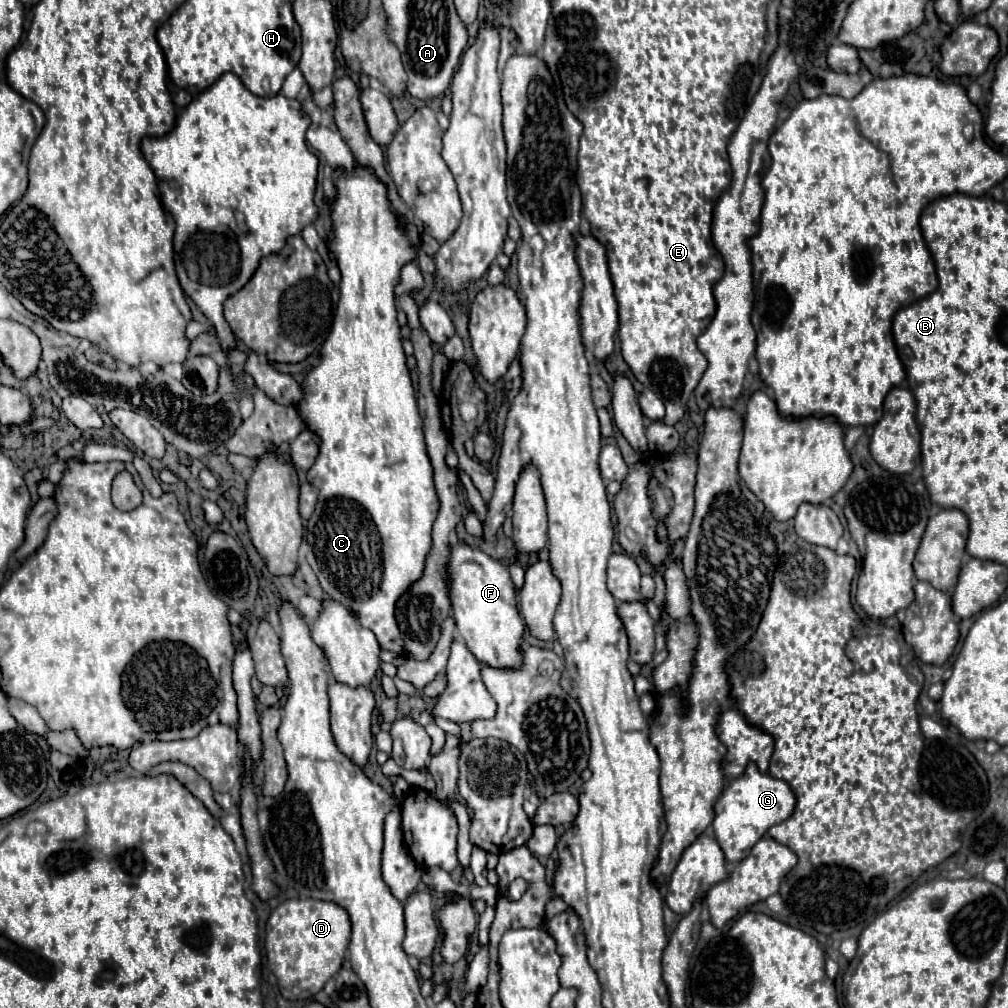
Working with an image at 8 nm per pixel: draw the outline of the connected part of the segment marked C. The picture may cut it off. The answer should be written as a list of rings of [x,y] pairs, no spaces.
[[[361,166],[355,168],[353,172],[335,170],[333,178],[335,178],[335,186],[337,186],[337,198],[331,202],[331,220],[335,224],[335,232],[329,236],[331,238],[329,248],[335,252],[337,266],[341,270],[341,298],[339,298],[339,306],[337,306],[337,314],[335,314],[335,320],[333,320],[331,334],[327,336],[327,340],[323,342],[323,348],[321,348],[321,364],[315,366],[307,374],[305,384],[303,384],[305,396],[297,404],[301,416],[307,420],[307,428],[313,430],[315,434],[319,434],[319,438],[321,438],[319,456],[317,456],[315,464],[311,466],[311,470],[307,472],[307,480],[319,490],[317,508],[315,508],[315,512],[309,518],[309,524],[307,524],[307,544],[311,546],[311,550],[307,554],[307,562],[315,570],[315,574],[319,578],[319,584],[329,594],[329,598],[343,604],[345,608],[351,608],[351,612],[355,612],[355,618],[359,620],[359,624],[373,630],[373,634],[377,636],[383,650],[405,656],[403,634],[399,632],[399,626],[395,624],[395,604],[397,604],[399,596],[403,596],[403,592],[407,592],[407,588],[411,584],[415,584],[415,580],[419,580],[419,576],[423,576],[423,564],[425,564],[427,554],[431,550],[431,528],[433,528],[433,522],[435,522],[435,516],[437,516],[437,510],[439,510],[439,500],[437,500],[435,486],[433,486],[433,468],[431,468],[429,456],[425,452],[425,442],[423,442],[423,420],[421,420],[419,410],[417,410],[415,392],[413,392],[409,370],[407,370],[407,364],[405,364],[405,352],[401,348],[401,334],[399,334],[397,312],[395,312],[395,304],[393,304],[395,302],[393,286],[399,280],[399,270],[401,270],[403,264],[407,264],[407,262],[411,262],[415,258],[415,250],[409,244],[407,230],[403,230],[399,226],[397,216],[391,212],[385,184],[381,184],[375,178],[373,170],[361,168]]]

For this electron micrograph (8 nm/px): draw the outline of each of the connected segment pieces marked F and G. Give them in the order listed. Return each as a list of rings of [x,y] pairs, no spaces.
[[[459,542],[457,546],[451,546],[449,578],[457,632],[473,656],[481,662],[481,666],[519,668],[519,648],[523,646],[525,622],[519,616],[517,588],[507,566],[491,558],[487,552]]]
[[[747,764],[745,772],[723,788],[713,810],[715,838],[721,844],[727,862],[739,862],[771,826],[791,816],[795,810],[795,794],[785,780],[773,778],[771,774],[761,774],[755,764]]]

